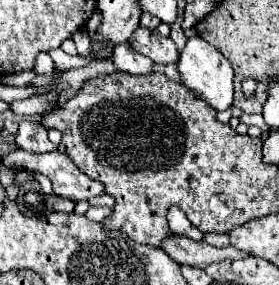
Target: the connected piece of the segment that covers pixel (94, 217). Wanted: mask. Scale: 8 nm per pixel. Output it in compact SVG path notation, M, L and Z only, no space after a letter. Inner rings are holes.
M90 206L88 211L86 212L86 217L89 220L95 222L102 222L108 215L112 213L112 208L104 206L104 207L94 207Z

